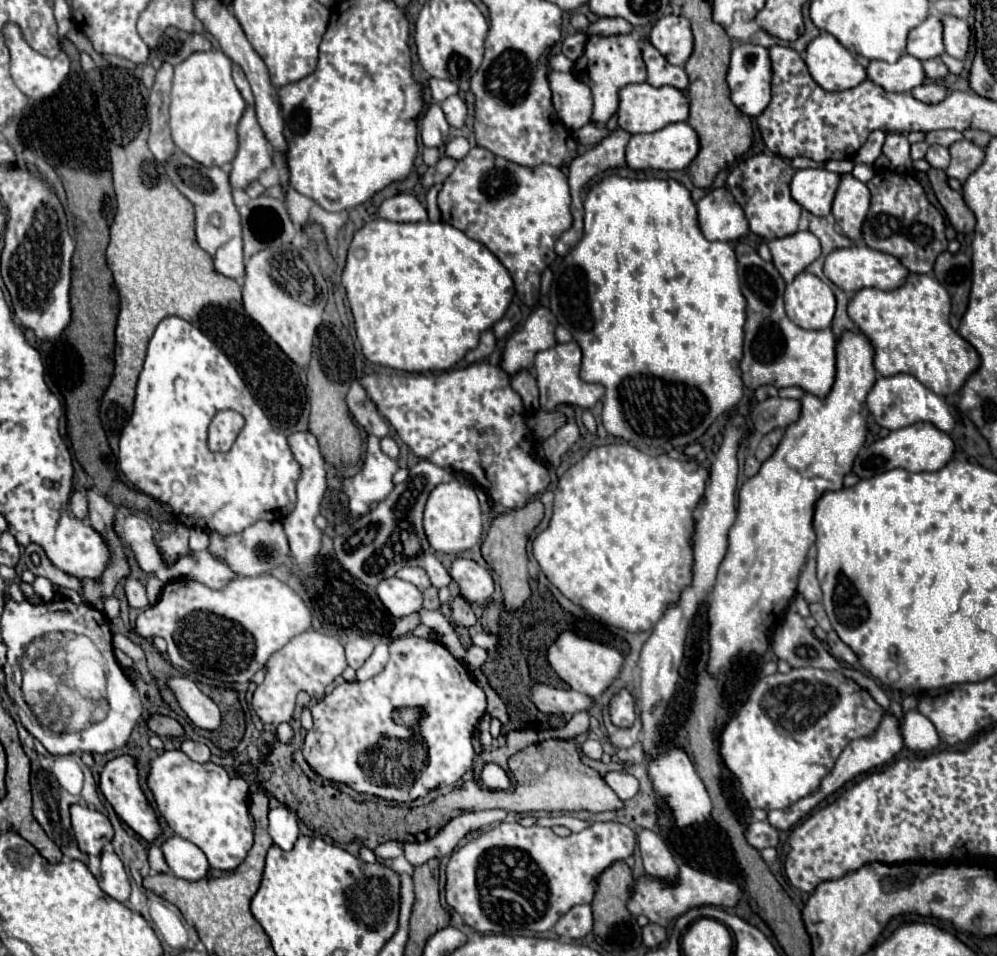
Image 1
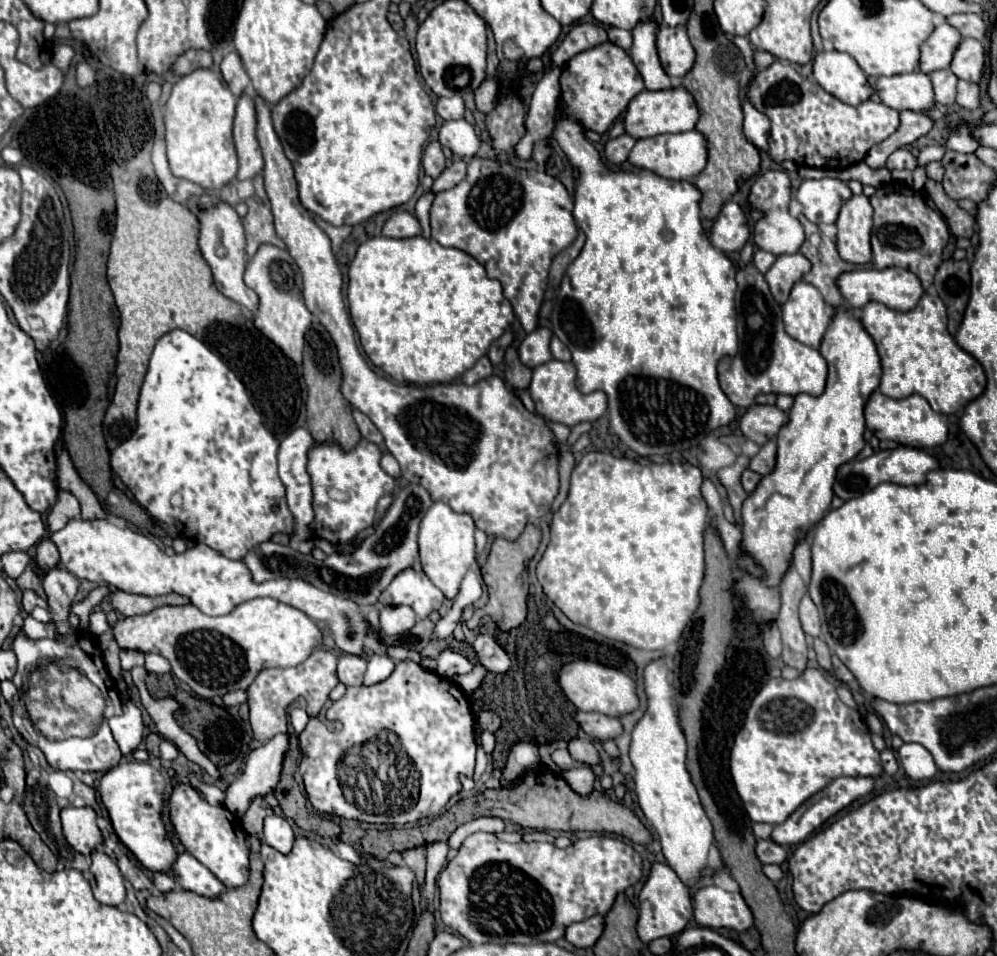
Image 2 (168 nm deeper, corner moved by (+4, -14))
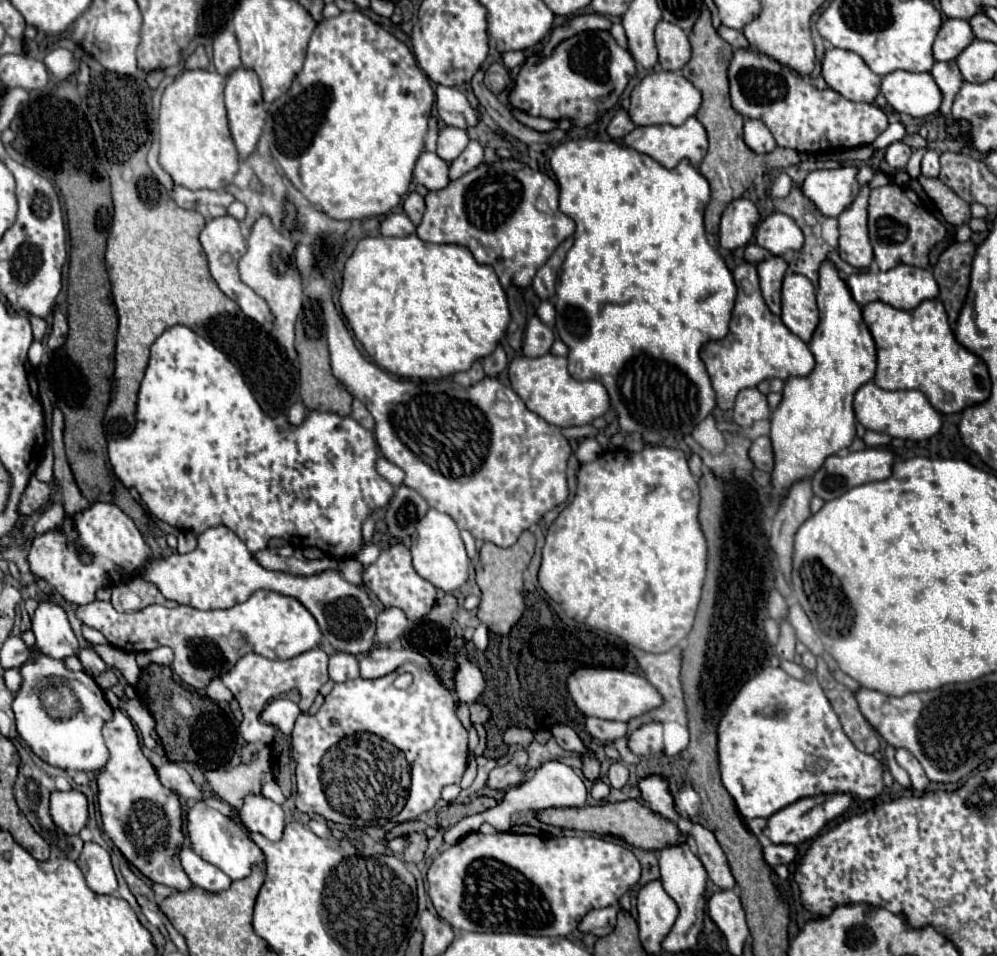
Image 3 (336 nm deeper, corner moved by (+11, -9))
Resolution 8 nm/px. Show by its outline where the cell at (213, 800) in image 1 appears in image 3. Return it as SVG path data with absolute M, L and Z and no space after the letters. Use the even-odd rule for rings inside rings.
M197 801L189 813L187 813L187 829L189 829L189 841L191 849L211 865L219 867L229 879L245 879L251 873L251 867L259 861L263 861L263 853L251 839L247 839L241 829L231 821L231 817L225 817L223 813L207 807L203 801Z

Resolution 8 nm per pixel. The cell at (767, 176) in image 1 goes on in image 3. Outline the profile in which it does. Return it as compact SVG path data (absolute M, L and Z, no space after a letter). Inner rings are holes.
M775 211L757 225L755 241L769 253L783 255L787 249L797 251L803 247L803 233L789 215Z

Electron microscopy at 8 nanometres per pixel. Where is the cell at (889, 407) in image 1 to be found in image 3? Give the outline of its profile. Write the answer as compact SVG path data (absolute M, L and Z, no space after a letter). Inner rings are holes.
M865 383L855 393L855 415L857 421L871 431L885 433L889 437L923 441L939 433L941 429L941 415L931 407L927 397L921 391L885 391L875 383Z

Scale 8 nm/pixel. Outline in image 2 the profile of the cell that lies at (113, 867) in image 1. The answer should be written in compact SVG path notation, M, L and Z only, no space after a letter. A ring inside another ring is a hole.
M102 850L92 852L92 866L90 872L96 878L96 888L94 888L94 898L100 904L108 906L118 906L124 902L126 890L124 890L124 878L116 866L116 862L106 856Z

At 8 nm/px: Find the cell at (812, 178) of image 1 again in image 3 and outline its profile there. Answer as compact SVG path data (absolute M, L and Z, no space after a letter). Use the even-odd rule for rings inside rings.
M841 167L829 171L811 171L801 191L825 217L837 217L859 193L859 183L855 179L855 167Z

